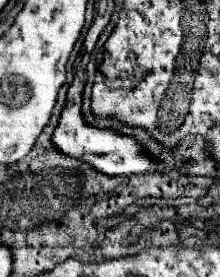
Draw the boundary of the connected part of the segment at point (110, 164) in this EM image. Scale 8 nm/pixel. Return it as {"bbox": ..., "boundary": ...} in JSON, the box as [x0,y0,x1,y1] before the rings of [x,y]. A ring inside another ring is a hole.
{"bbox":[51,83,165,177],"boundary":[[[71,83],[67,91],[67,103],[69,107],[63,109],[61,119],[59,119],[59,131],[53,131],[51,145],[67,155],[67,157],[77,157],[87,161],[97,173],[115,177],[115,175],[133,175],[133,173],[159,173],[165,169],[161,161],[155,161],[147,157],[141,149],[141,145],[133,137],[121,137],[111,129],[95,129],[83,123],[81,117],[81,93],[83,93],[83,83]],[[63,129],[63,131],[61,131]]]}

